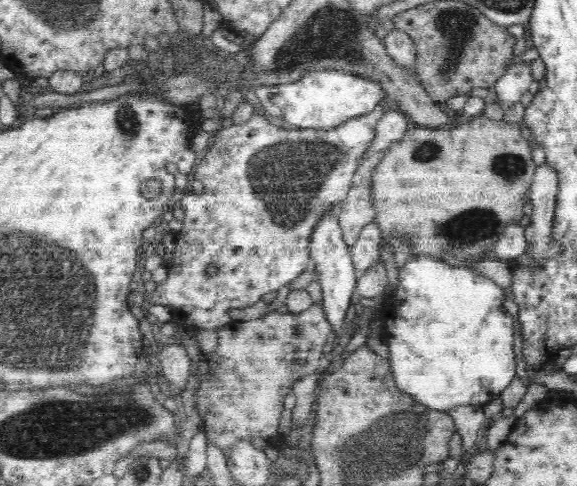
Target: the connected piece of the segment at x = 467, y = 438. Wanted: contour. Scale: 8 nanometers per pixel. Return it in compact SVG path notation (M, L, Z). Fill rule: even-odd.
M454 406L447 414L454 419L456 431L461 436L462 450L470 450L476 444L480 427L487 420L482 407Z

